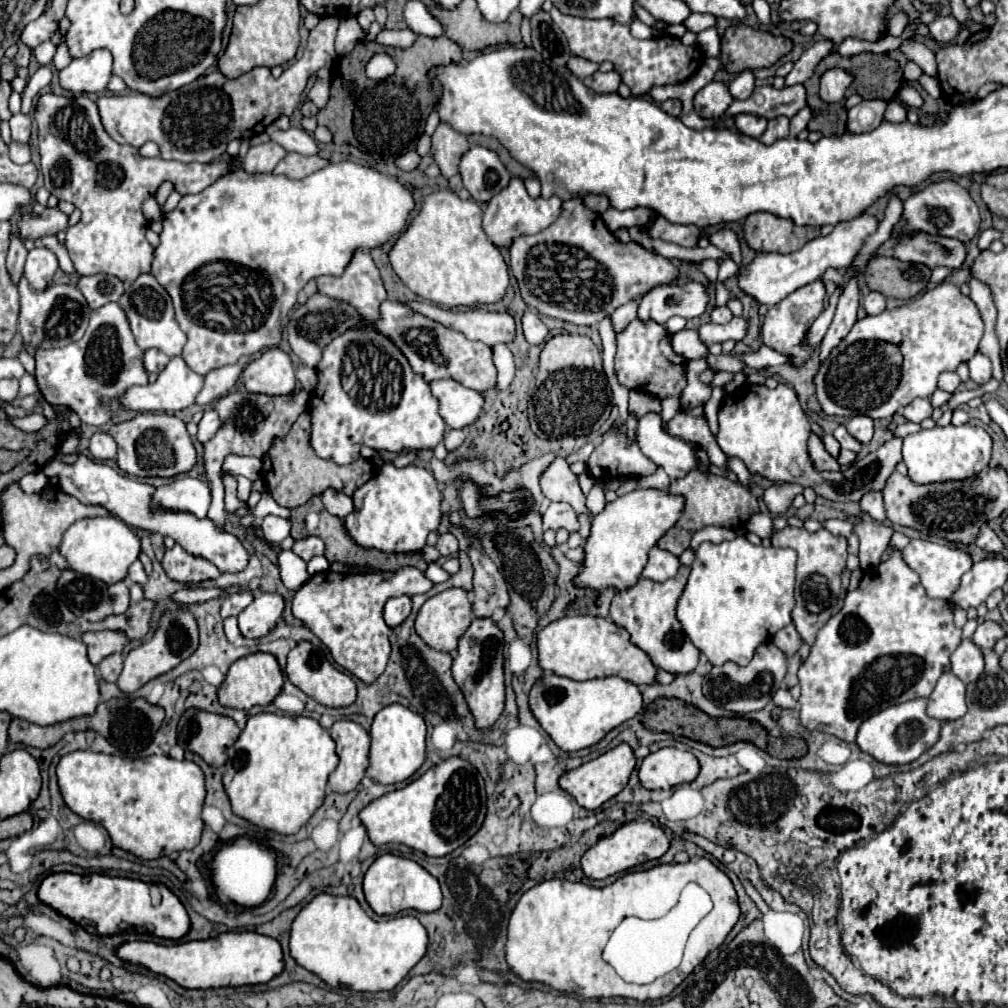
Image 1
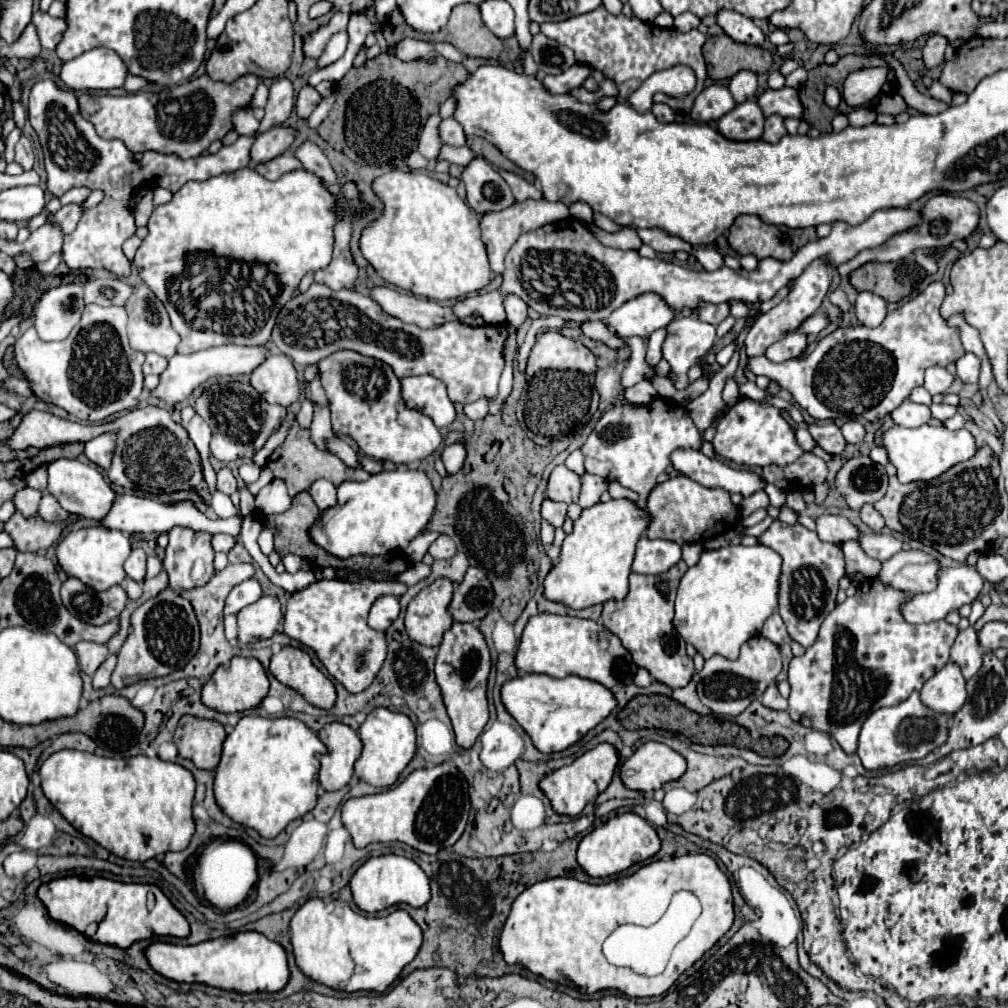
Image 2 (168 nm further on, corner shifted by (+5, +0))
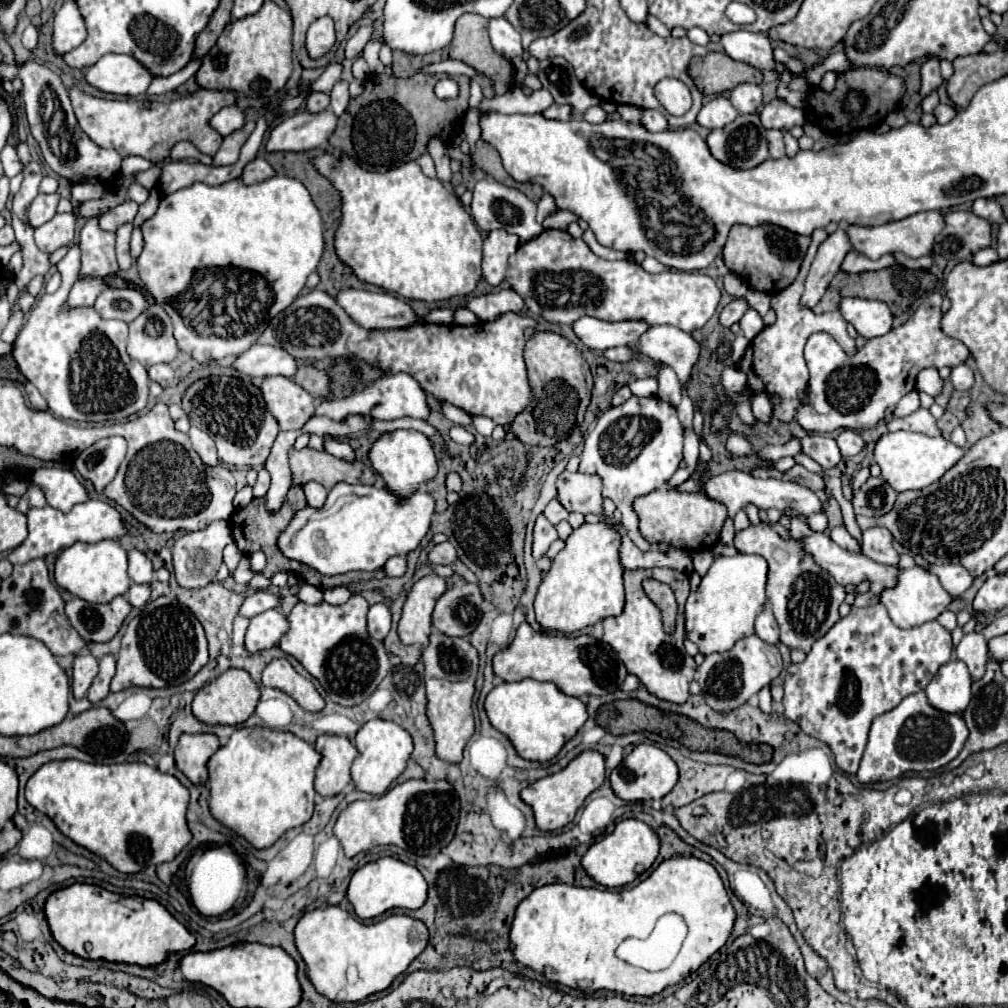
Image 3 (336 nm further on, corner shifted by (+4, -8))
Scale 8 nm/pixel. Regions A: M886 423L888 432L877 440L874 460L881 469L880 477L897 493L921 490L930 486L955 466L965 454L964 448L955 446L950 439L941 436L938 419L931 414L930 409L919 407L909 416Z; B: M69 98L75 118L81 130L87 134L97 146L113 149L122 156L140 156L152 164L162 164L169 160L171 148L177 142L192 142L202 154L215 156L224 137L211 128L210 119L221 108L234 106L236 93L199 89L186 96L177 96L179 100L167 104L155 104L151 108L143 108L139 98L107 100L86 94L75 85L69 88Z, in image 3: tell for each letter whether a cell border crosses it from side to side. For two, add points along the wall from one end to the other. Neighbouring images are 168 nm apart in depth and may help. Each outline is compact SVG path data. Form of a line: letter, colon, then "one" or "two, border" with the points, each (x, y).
A: two, border (888, 432), (910, 430), (926, 435), (940, 436)
B: one

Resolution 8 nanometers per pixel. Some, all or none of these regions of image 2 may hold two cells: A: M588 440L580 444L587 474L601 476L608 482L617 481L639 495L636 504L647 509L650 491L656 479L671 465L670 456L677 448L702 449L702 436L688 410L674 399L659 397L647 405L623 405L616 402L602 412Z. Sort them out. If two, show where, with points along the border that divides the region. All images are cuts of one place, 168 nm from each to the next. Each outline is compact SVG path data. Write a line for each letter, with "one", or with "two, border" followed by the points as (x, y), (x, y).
A: one

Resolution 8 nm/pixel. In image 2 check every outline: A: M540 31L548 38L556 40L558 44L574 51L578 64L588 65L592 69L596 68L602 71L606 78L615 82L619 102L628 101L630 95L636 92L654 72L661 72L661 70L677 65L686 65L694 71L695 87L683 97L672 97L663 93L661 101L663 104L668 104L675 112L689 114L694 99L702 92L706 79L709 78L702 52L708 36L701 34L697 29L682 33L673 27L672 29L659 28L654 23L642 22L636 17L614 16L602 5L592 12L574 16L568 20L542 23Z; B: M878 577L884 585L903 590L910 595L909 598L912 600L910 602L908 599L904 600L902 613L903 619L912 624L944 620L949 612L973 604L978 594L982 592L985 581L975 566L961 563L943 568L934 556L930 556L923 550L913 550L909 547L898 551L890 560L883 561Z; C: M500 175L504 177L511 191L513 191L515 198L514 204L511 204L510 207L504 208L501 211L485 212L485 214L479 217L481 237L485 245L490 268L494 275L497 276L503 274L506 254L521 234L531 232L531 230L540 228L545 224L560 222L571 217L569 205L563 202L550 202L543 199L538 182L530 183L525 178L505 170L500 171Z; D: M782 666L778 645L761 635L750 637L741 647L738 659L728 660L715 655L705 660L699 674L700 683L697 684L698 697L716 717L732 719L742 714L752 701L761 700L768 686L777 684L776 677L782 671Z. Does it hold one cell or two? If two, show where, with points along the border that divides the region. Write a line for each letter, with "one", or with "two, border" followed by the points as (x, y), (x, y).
A: one
B: two, border (943, 568), (938, 573), (937, 583), (933, 589), (926, 592), (913, 592), (909, 594)
C: two, border (542, 199), (528, 198), (522, 201), (515, 201)
D: one

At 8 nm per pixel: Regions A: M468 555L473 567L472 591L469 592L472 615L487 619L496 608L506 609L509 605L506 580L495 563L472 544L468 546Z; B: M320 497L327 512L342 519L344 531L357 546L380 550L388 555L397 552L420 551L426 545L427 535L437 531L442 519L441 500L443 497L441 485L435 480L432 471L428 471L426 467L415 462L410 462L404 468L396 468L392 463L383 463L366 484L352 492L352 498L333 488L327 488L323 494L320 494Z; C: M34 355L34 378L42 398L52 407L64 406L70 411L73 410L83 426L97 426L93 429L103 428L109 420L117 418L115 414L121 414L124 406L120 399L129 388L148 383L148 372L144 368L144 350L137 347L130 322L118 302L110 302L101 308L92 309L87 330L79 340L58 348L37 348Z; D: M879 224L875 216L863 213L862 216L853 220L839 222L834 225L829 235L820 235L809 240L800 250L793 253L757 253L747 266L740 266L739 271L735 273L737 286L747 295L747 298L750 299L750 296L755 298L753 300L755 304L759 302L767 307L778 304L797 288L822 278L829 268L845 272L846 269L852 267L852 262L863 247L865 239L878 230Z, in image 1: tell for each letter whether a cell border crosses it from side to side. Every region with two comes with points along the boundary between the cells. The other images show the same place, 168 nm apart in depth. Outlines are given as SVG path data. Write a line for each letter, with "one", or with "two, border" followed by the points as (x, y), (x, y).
A: one
B: two, border (352, 498), (353, 507), (342, 519)
C: one
D: one

